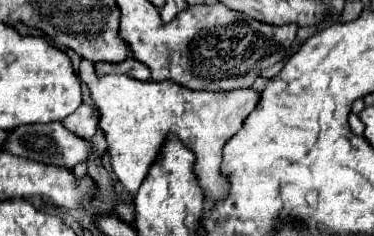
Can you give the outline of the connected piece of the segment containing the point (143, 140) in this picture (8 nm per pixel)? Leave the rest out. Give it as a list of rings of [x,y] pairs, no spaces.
[[[83,59],[79,77],[87,83],[91,97],[101,115],[101,129],[105,131],[111,155],[111,167],[127,193],[135,195],[147,177],[151,165],[157,161],[165,139],[175,135],[195,155],[195,177],[205,193],[205,199],[213,203],[223,201],[229,193],[229,177],[221,171],[223,145],[233,137],[247,115],[259,103],[257,89],[241,89],[229,93],[207,93],[183,89],[175,81],[137,81],[125,75],[107,75],[97,79],[93,63]]]

